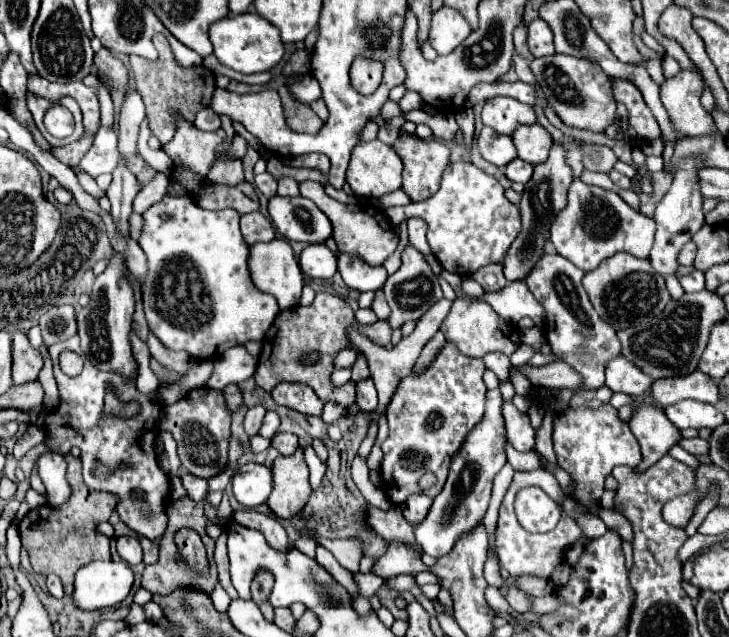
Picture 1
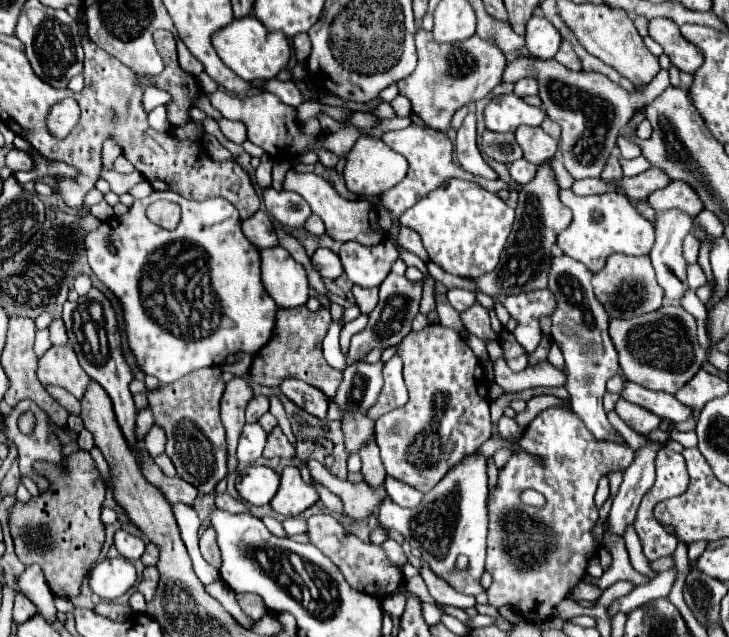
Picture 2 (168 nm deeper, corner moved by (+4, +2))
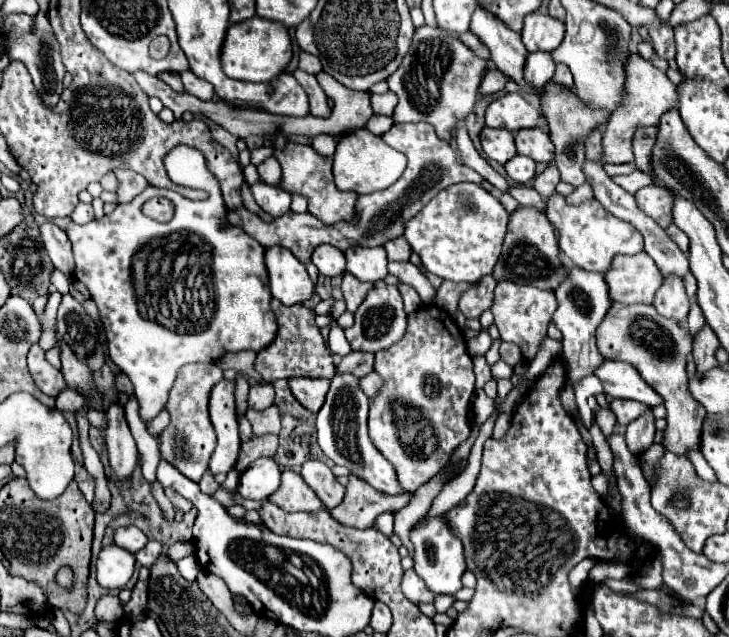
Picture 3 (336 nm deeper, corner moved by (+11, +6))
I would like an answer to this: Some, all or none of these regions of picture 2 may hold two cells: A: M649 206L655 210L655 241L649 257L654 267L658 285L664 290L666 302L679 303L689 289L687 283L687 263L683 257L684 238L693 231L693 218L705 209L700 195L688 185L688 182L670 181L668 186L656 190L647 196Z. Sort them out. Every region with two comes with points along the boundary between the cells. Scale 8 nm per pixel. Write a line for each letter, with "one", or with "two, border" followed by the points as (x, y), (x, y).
A: two, border (655, 212), (679, 208), (693, 217)

